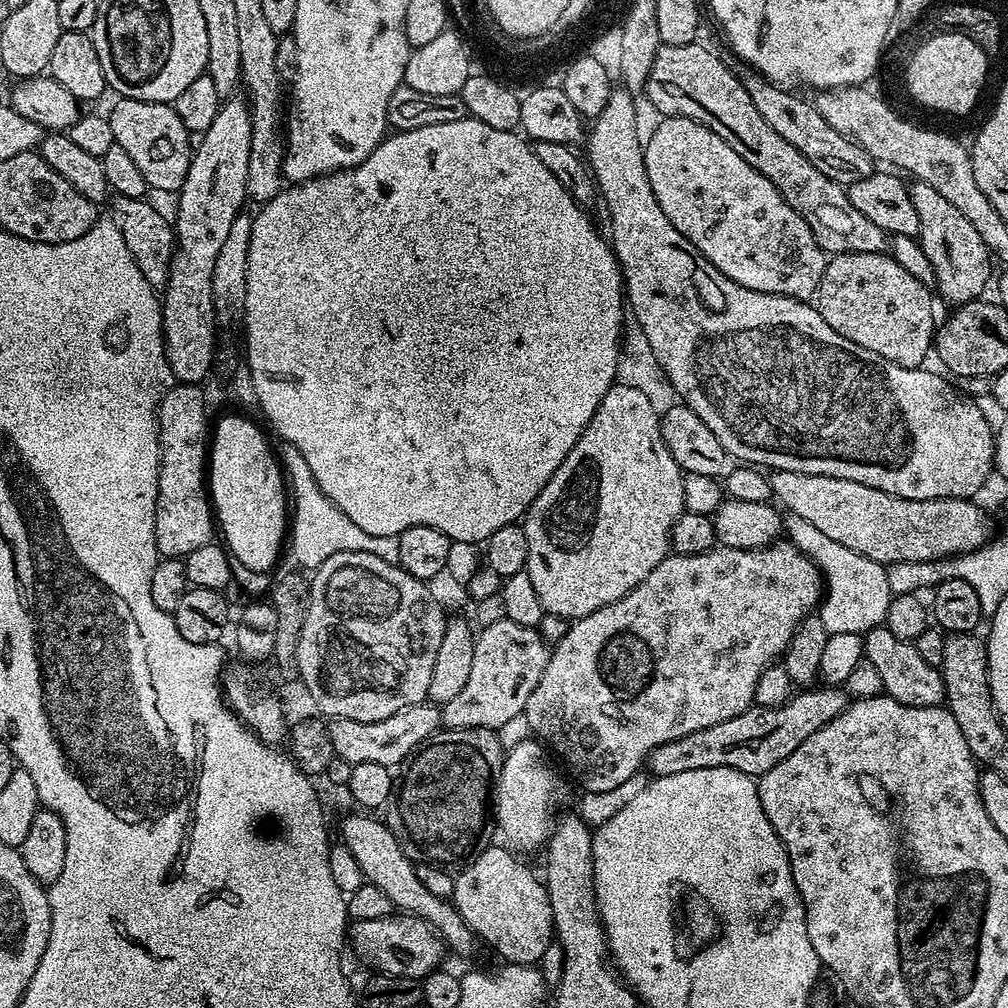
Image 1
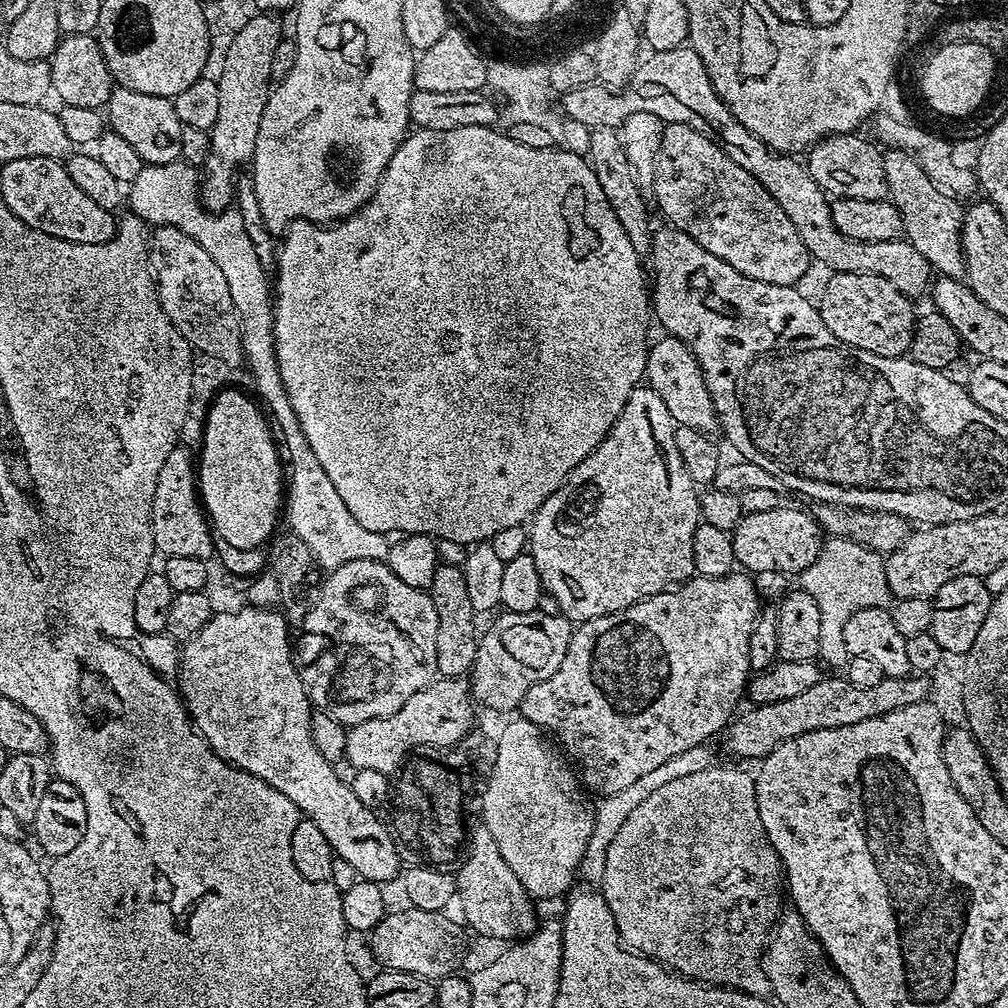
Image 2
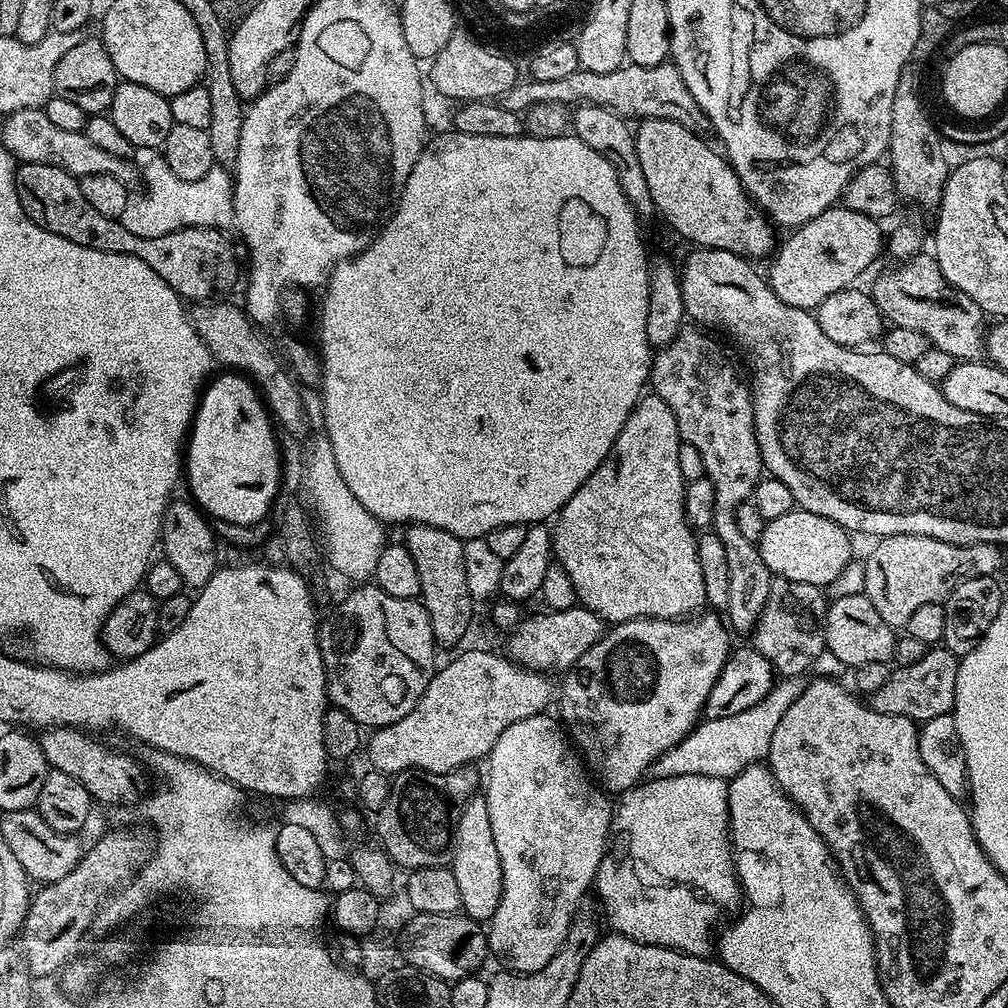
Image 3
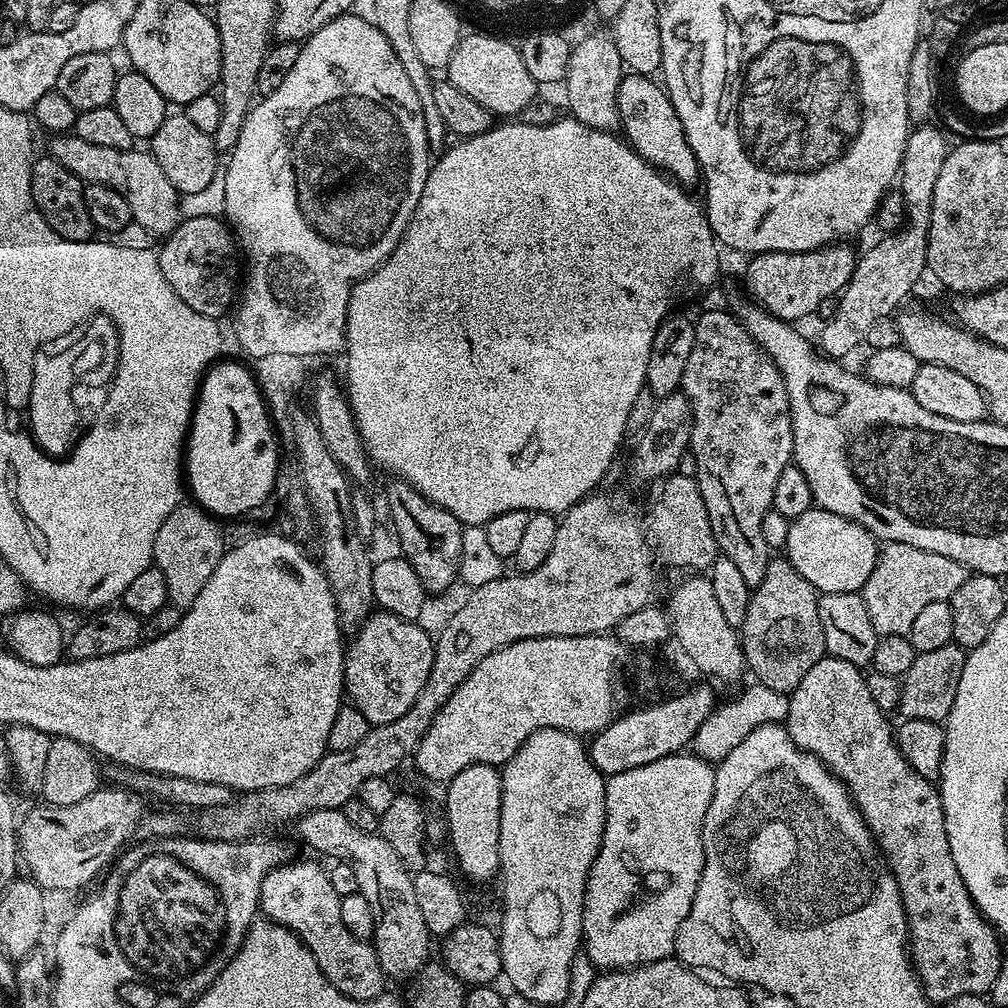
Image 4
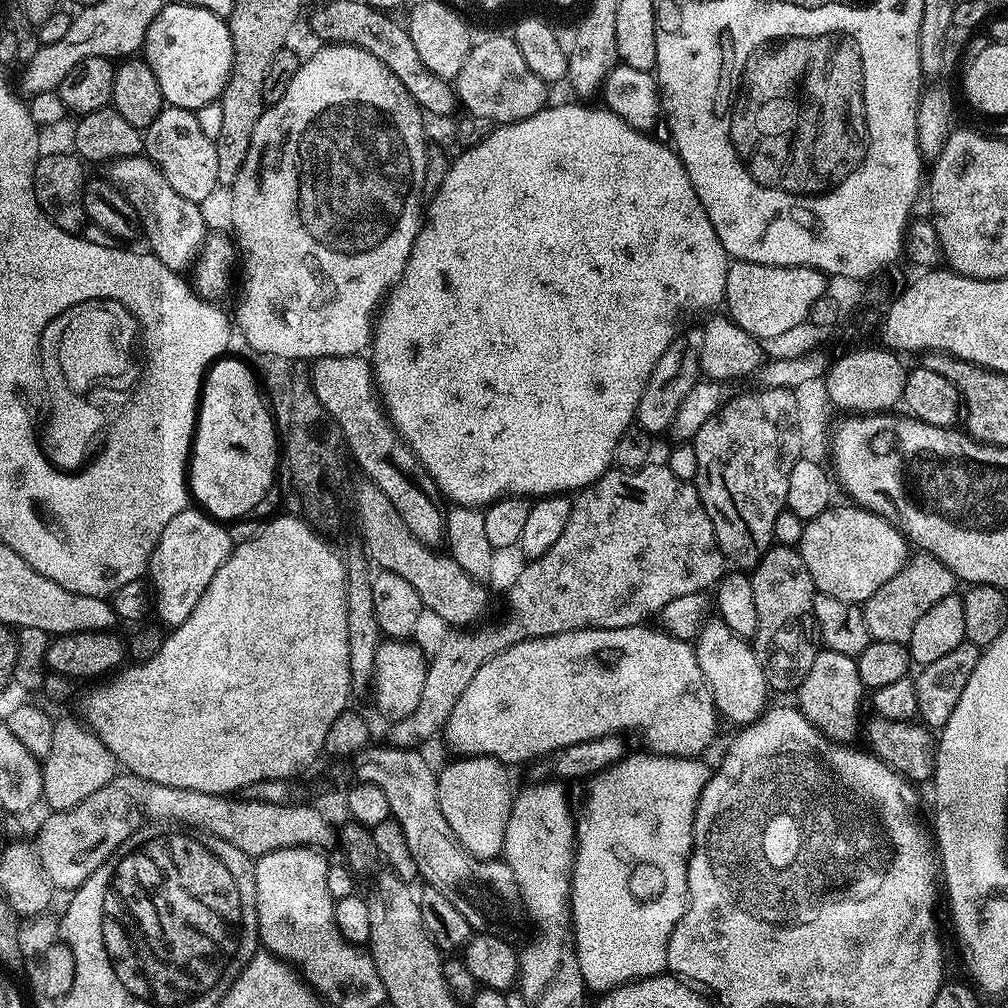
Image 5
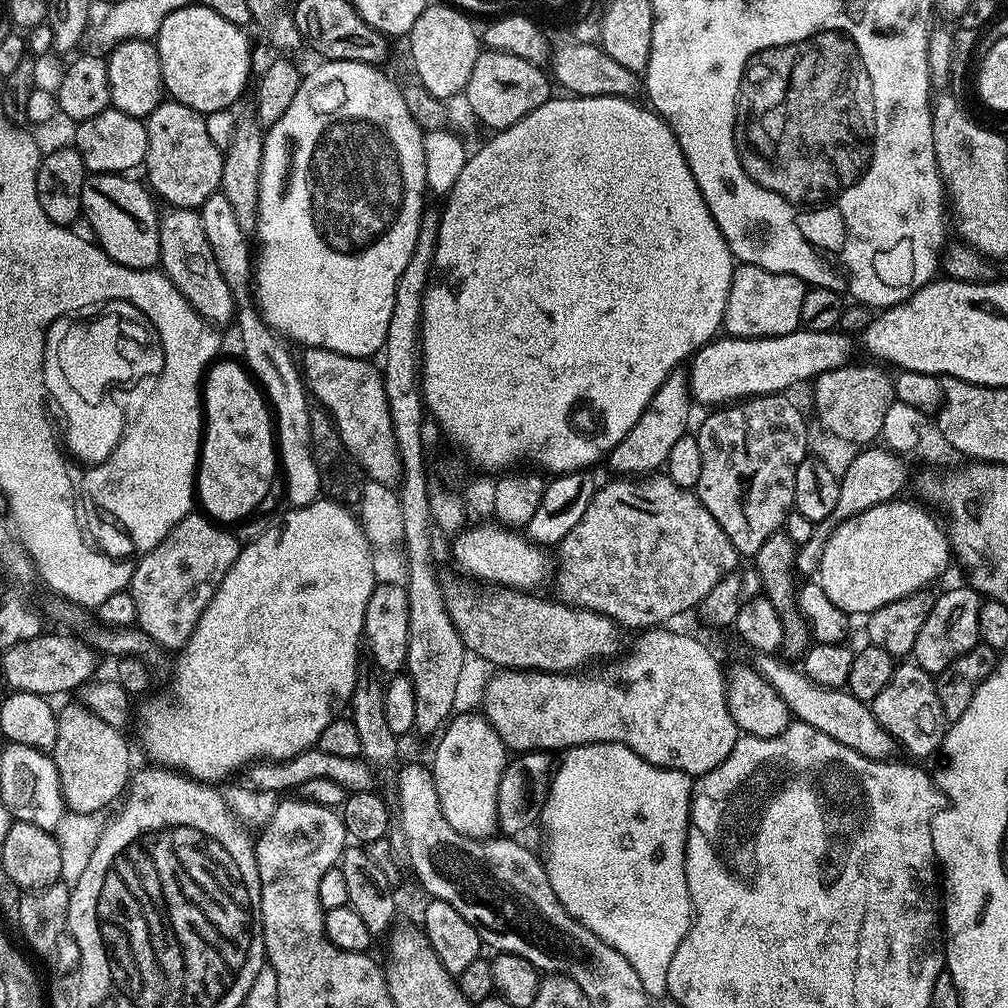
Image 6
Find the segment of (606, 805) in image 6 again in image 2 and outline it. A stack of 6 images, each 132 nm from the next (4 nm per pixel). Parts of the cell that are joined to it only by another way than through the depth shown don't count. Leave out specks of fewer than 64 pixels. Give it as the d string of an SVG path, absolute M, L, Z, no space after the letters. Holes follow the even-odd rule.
M709 766L694 774L686 774L686 778L674 778L674 782L666 782L666 786L658 786L638 806L626 822L622 822L622 830L614 834L614 842L606 850L606 874L602 885L604 901L610 906L610 914L614 914L614 922L618 926L620 941L624 947L639 952L650 960L656 960L665 968L698 980L709 986L735 988L737 992L748 992L751 996L764 996L769 991L768 976L764 973L762 949L767 945L769 935L782 915L780 908L780 892L782 896L782 869L778 854L772 848L768 836L762 826L762 818L758 818L758 802L756 801L756 781L753 773L743 772L740 768L715 768Z

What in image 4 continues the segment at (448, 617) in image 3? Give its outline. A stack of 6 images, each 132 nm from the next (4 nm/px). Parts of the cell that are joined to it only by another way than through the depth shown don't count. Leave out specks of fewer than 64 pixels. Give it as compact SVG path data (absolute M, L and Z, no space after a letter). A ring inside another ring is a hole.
M392 478L388 484L388 512L392 515L392 524L396 527L396 536L400 539L404 559L414 566L414 574L422 578L425 593L444 592L452 583L457 583L462 554L462 538L465 525L454 514L442 510L430 502L419 490L407 484L405 480Z

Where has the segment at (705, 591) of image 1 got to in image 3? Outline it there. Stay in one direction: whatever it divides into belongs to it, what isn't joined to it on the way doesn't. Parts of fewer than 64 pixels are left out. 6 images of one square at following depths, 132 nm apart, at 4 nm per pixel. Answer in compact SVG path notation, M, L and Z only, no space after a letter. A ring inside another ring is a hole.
M708 610L691 618L649 618L611 625L598 642L594 642L594 646L590 646L590 650L586 650L582 658L563 673L564 685L558 688L558 716L601 789L623 794L636 787L648 767L663 752L680 744L682 738L690 735L696 727L706 698L710 698L710 690L714 690L714 682L718 682L718 674L722 674L722 666L726 666L730 655L729 625L716 616L719 615L715 611Z

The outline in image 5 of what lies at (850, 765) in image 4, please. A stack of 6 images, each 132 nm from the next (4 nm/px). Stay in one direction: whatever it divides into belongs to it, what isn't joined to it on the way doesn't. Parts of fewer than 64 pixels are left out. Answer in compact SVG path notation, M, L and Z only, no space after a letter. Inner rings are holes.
M821 650L817 652L814 662L810 662L810 674L802 678L794 696L798 698L800 713L808 719L819 732L837 741L844 742L849 738L856 715L860 712L860 699L866 696L864 683L858 678L858 666L855 659L846 654Z

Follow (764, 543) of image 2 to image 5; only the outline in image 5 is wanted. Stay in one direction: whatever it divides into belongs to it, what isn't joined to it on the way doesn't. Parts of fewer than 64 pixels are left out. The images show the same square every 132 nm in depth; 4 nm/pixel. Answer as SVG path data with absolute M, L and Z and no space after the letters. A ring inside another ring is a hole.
M859 506L829 510L807 521L798 545L817 593L858 605L904 569L910 559L908 548L909 541L900 529L878 513Z

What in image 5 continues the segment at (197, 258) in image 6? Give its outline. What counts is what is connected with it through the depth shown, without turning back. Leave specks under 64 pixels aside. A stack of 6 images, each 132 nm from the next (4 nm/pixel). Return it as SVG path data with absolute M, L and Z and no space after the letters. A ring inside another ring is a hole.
M143 154L111 161L111 168L111 183L123 192L130 206L134 206L142 225L143 239L148 239L147 247L152 255L158 257L170 270L187 273L187 268L189 271L195 265L206 243L201 205L176 193L158 166L154 166L154 162Z

